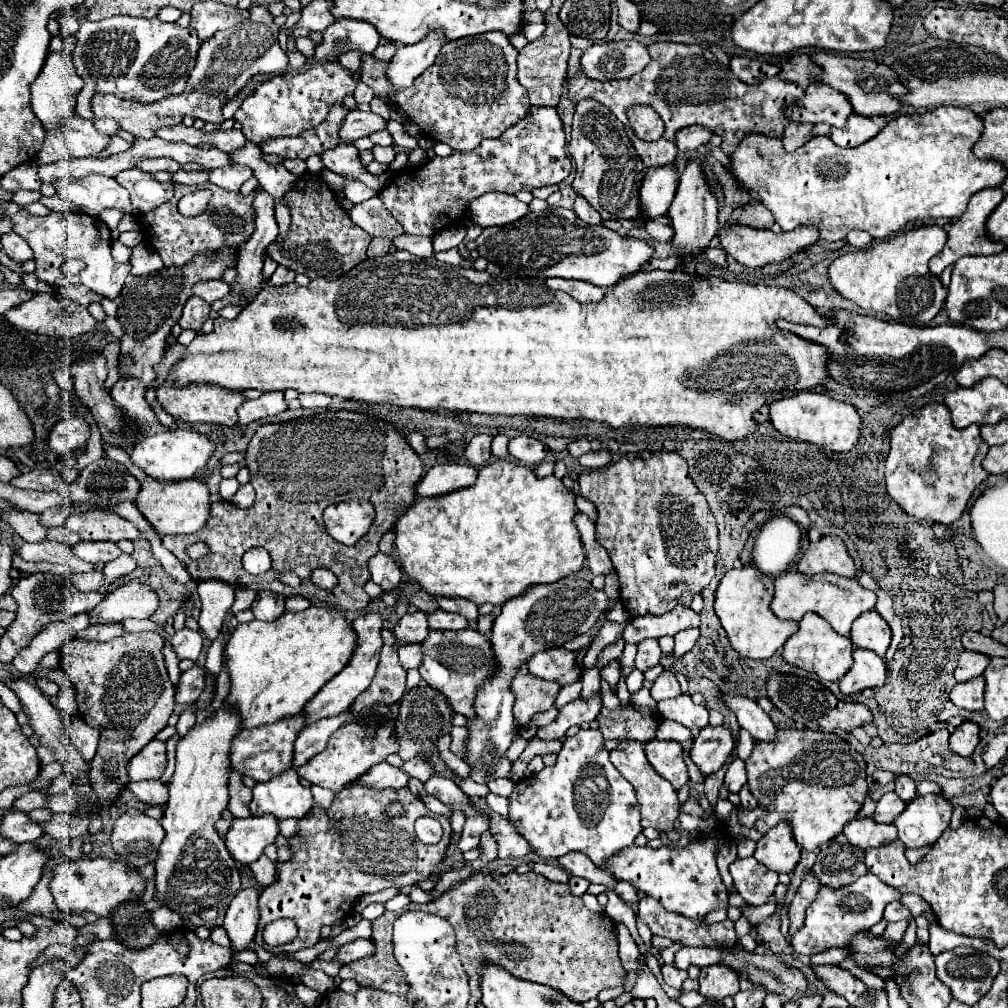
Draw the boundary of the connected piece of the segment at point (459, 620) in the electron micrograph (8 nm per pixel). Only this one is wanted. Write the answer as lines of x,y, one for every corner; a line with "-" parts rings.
435,610
429,614
431,630
463,630
467,626
469,626
469,622
459,614
451,614
445,610

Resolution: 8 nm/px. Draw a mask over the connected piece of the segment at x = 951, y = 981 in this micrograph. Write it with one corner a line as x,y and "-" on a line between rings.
957,948
961,954
937,954
937,978
951,988
955,1000
973,1006
989,988
999,972
999,962
983,952

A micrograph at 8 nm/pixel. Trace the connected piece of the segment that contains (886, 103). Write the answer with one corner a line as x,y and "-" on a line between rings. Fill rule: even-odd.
811,54
813,62
817,62
823,68
823,74
819,80
823,80
825,84
831,84
833,88
837,88
839,92
847,94
851,100
851,106
857,114
861,116
893,116
899,112
901,106
901,96
905,96
905,92
909,92
909,88
905,84
901,84
901,80
895,76
895,72
891,68
887,68
885,64
873,62
873,60
855,60
855,58
847,58
847,56
831,56
831,54

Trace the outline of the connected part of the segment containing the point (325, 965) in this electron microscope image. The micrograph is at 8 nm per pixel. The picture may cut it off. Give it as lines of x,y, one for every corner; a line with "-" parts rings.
313,960
313,966
317,968
317,970
323,970
327,976
331,976
331,978
335,978
337,976
337,972
339,972
339,968
341,968
341,964
339,962
335,962
335,960
331,960
331,962
321,962
321,960

